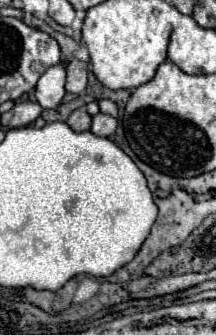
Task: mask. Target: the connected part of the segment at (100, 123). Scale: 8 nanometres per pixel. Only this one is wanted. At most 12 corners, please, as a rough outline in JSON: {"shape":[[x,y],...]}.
{"shape":[[98,113],[92,119],[94,135],[110,137],[116,131],[112,115]]}

